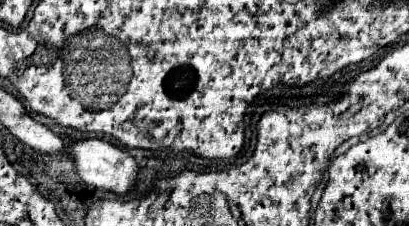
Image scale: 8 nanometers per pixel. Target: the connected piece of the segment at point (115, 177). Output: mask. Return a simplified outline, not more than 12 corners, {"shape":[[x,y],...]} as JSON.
{"shape":[[98,138],[66,144],[78,176],[126,196],[140,166]]}

